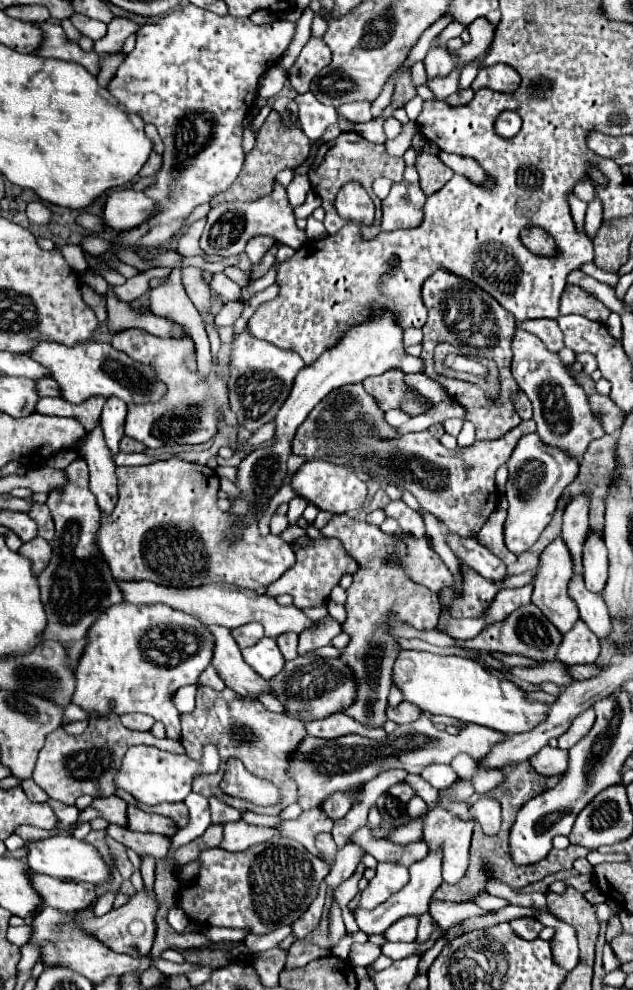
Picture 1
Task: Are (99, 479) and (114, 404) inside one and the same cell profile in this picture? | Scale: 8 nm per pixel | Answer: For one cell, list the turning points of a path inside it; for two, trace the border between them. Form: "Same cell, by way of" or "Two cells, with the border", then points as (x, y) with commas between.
Two cells, with the border (99, 426), (102, 426), (106, 447), (108, 447), (110, 453), (112, 453), (113, 456), (115, 456)

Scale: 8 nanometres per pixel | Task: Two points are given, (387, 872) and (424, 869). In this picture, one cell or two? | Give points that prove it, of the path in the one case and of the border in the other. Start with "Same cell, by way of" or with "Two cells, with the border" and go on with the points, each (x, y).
Two cells, with the border (358, 908), (367, 910), (378, 908), (382, 903), (390, 899), (392, 895), (402, 890), (410, 882), (409, 867)

